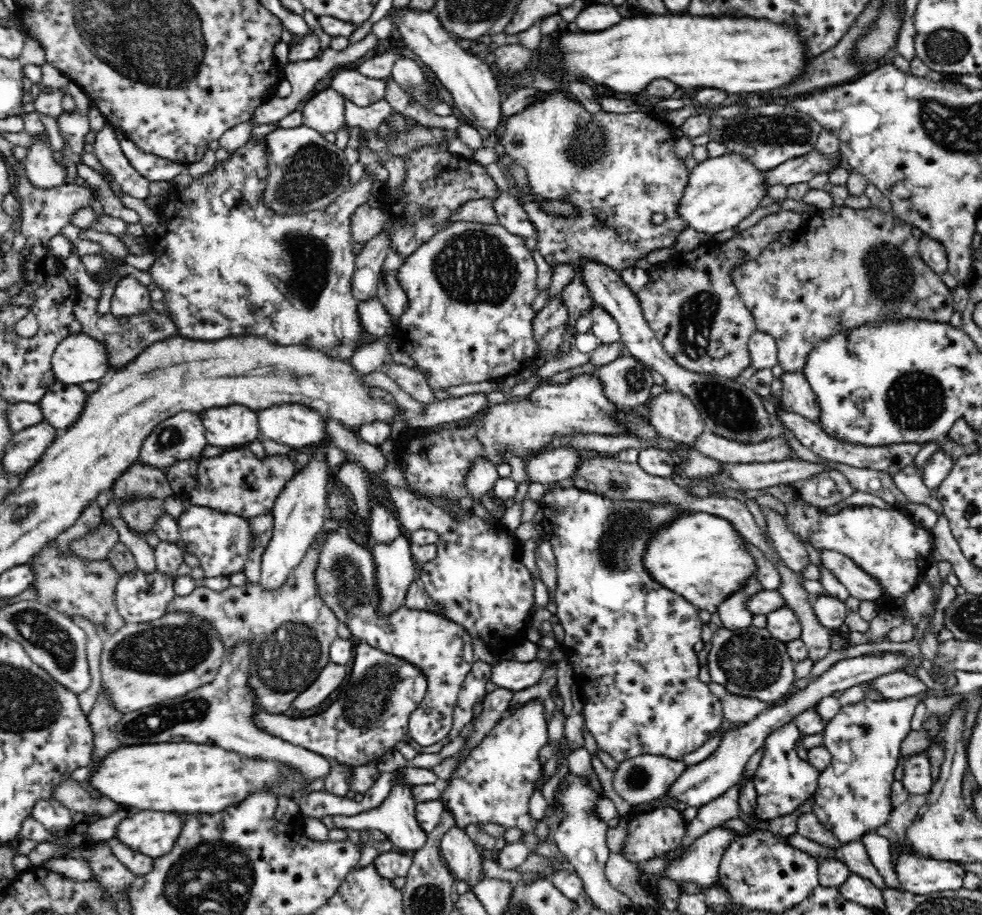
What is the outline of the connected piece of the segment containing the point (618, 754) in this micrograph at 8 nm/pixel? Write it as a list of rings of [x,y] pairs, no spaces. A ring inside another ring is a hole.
[[[546,487],[544,496],[539,500],[540,507],[544,510],[544,521],[540,524],[541,530],[544,532],[544,538],[550,541],[554,557],[556,557],[556,592],[554,599],[556,601],[556,615],[559,622],[564,627],[564,653],[565,660],[574,668],[574,676],[576,677],[576,685],[584,690],[586,700],[583,706],[582,717],[584,717],[584,727],[589,730],[596,740],[598,747],[604,752],[608,752],[610,756],[617,762],[628,760],[641,754],[654,754],[664,756],[672,760],[682,761],[682,758],[689,752],[698,750],[699,746],[706,744],[712,736],[725,727],[725,716],[722,710],[720,699],[714,695],[709,689],[708,683],[703,683],[698,679],[700,672],[700,662],[698,655],[694,651],[694,644],[700,642],[703,623],[698,615],[699,608],[685,600],[680,594],[660,585],[648,571],[644,565],[644,552],[646,546],[650,542],[650,538],[654,536],[656,530],[660,530],[662,526],[670,524],[674,518],[688,514],[693,510],[682,509],[682,507],[674,507],[674,505],[660,505],[660,503],[650,503],[650,501],[640,500],[614,500],[610,497],[604,497],[600,493],[594,493],[592,489],[570,488],[554,488]]]

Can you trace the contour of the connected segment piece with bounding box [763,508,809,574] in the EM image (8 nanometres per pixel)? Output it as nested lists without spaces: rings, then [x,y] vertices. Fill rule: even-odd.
[[[780,508],[763,510],[763,514],[767,533],[773,540],[778,555],[788,568],[801,574],[809,561],[804,542],[800,541],[798,535],[790,533],[788,521],[782,517]]]

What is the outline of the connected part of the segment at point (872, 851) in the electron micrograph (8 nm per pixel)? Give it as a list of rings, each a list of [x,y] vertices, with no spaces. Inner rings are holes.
[[[875,832],[866,833],[864,838],[861,838],[861,842],[868,851],[874,867],[884,879],[886,886],[904,891],[904,888],[901,888],[900,881],[898,881],[895,866],[892,866],[891,842],[888,841],[888,838],[883,838]]]

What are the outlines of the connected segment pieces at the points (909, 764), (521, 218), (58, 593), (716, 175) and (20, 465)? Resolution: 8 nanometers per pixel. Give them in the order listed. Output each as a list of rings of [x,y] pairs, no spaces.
[[[925,752],[912,754],[904,760],[903,782],[904,788],[913,795],[927,795],[933,785],[931,778],[931,764]]]
[[[498,190],[498,194],[490,199],[498,223],[504,226],[510,234],[525,239],[533,236],[536,238],[534,225],[529,221],[527,212],[516,197],[504,192],[504,190]]]
[[[54,540],[45,544],[29,564],[35,576],[31,586],[36,589],[39,604],[69,617],[82,616],[90,620],[103,639],[112,636],[126,624],[115,604],[115,586],[119,578],[108,559],[88,560],[77,556],[71,549],[66,555],[62,555]]]
[[[738,153],[708,157],[691,170],[684,196],[678,202],[678,215],[682,221],[686,221],[686,228],[691,226],[698,232],[712,236],[733,229],[748,218],[766,195],[766,175],[762,169],[750,163],[750,159]]]
[[[46,420],[13,433],[3,457],[5,472],[22,476],[34,469],[56,436],[58,430]]]

